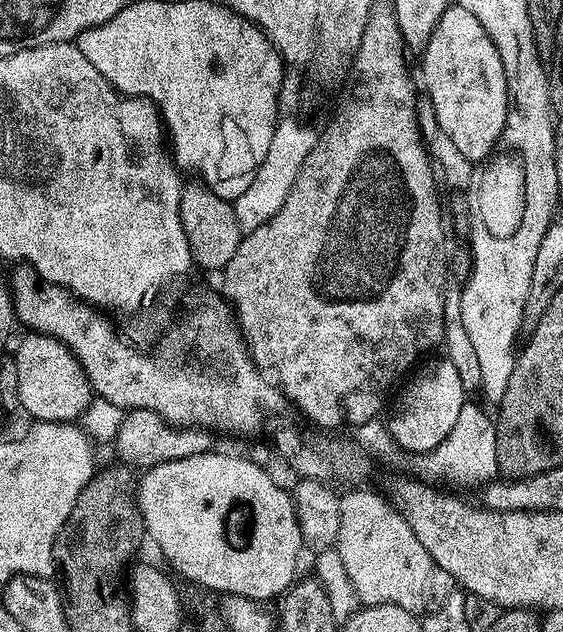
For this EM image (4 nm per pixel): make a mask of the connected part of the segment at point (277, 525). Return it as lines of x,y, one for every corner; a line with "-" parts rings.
221,450
164,462
141,473
136,484
136,499
142,521
146,523
146,536
154,539
163,558
186,582
200,582
205,590
259,602
281,597
294,583
298,552
303,551
294,500
260,465

